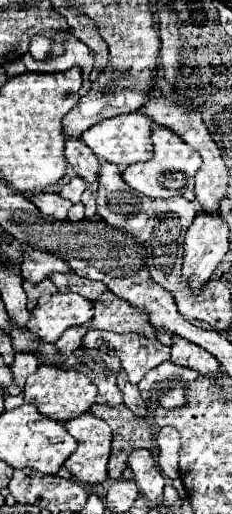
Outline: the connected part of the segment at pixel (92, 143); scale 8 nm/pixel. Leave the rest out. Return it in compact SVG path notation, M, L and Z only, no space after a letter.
M128 113L128 115L118 115L106 121L96 123L94 127L86 129L82 133L82 141L92 149L92 153L106 163L114 165L134 165L134 163L146 163L152 159L152 141L150 141L150 117L140 115L140 113Z

